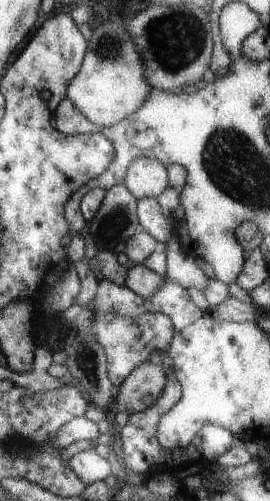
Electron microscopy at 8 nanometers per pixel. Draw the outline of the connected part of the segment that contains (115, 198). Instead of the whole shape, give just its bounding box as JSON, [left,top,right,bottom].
[86,183,138,253]

